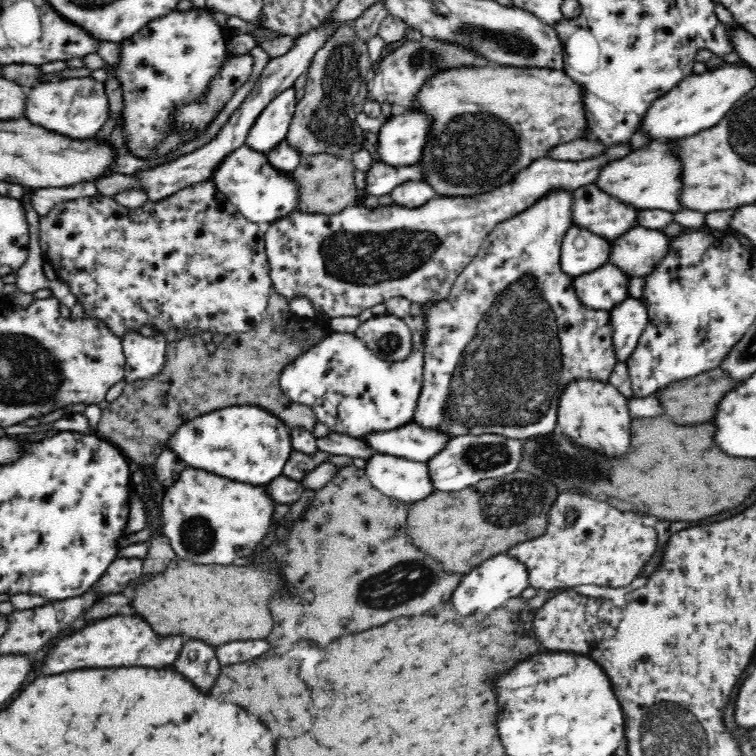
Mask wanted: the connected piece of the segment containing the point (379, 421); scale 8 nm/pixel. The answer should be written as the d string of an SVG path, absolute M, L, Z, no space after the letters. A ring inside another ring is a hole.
M432 302L429 304L421 304L422 309L418 316L409 314L405 318L406 323L410 325L410 329L412 329L412 333L414 333L414 336L412 336L412 339L414 339L414 350L412 350L412 354L410 354L411 356L407 360L393 364L380 361L364 344L364 341L362 341L360 337L356 336L356 333L344 333L331 330L324 338L320 339L320 342L312 345L306 352L304 352L304 354L301 354L299 358L296 358L290 365L286 366L286 368L282 370L282 374L280 374L279 377L280 388L282 388L284 393L286 393L292 401L298 402L301 405L309 406L316 413L318 422L327 426L332 433L345 434L346 436L351 436L352 438L356 438L361 441L364 441L364 438L366 438L368 434L374 434L374 432L388 432L388 430L394 430L396 428L400 428L400 426L411 423L414 419L414 414L416 414L416 406L418 406L418 398L423 386L424 357L421 355L421 328L423 327L421 314L423 313L426 305L432 306L432 304Z

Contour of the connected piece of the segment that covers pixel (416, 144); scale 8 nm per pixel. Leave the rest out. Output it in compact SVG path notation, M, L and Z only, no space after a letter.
M419 110L402 111L384 121L377 137L381 161L393 166L412 166L424 157L433 119Z

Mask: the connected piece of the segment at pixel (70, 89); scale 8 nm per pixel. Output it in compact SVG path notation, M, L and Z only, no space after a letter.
M93 76L84 78L68 78L60 82L40 84L28 94L28 120L44 126L48 130L56 130L70 138L92 138L109 118L110 100L106 94L105 82L98 82Z

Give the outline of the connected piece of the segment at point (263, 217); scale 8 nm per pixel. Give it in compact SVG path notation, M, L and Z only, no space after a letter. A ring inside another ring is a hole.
M247 145L226 157L212 180L228 200L236 205L244 218L263 227L298 211L300 185L296 183L292 173L280 171L270 163L266 153L253 150Z

